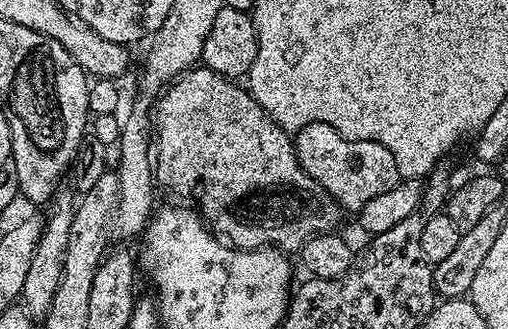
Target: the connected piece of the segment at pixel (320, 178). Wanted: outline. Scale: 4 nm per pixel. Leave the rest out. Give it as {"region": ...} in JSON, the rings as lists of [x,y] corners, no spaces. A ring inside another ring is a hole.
{"region":[[[327,123],[304,125],[295,133],[297,158],[307,175],[335,198],[342,210],[359,211],[375,195],[391,191],[403,179],[401,169],[395,163],[395,155],[374,141],[356,141],[347,139],[335,127]]]}

